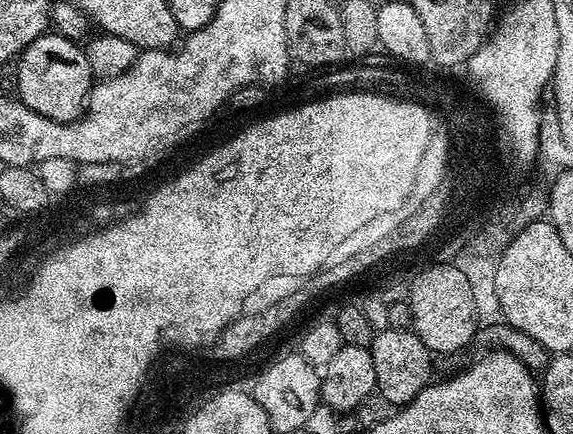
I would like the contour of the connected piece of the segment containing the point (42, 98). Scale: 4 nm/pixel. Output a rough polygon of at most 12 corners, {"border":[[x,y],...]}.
{"border":[[40,36],[16,57],[16,99],[60,124],[95,78],[78,41]]}

